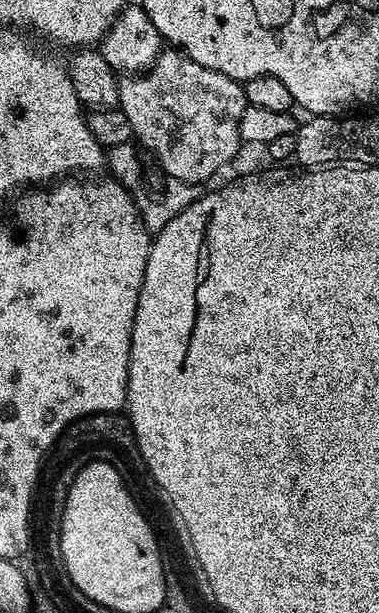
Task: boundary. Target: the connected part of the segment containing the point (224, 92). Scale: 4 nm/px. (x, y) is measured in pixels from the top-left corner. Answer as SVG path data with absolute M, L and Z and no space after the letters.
M177 50L163 51L145 74L123 75L118 81L118 108L131 123L133 139L143 149L148 148L156 156L163 173L189 184L207 183L206 180L237 154L240 137L250 144L264 146L283 134L296 134L299 125L293 113L247 105L245 87L239 81L228 78L219 71L200 66L198 62L188 59Z

